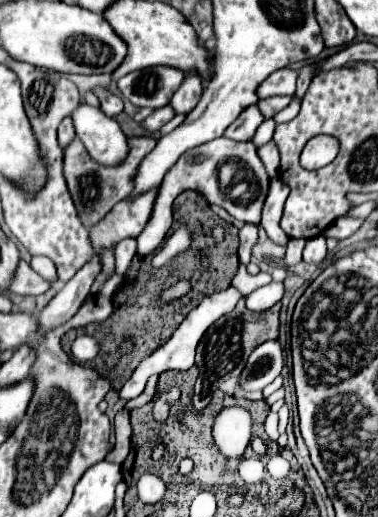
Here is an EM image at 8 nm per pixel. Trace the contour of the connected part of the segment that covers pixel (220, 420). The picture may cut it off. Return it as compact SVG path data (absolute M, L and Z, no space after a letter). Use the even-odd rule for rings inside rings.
M229 406L217 412L213 422L213 440L225 460L243 460L251 444L251 414L243 406Z

